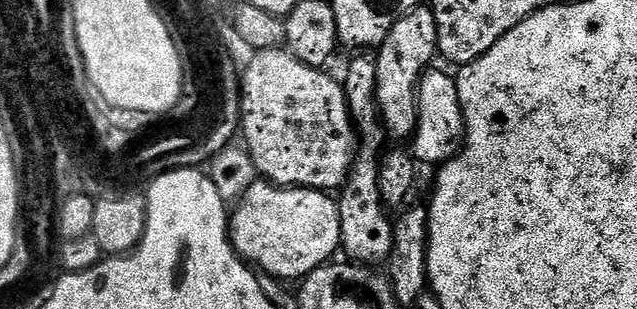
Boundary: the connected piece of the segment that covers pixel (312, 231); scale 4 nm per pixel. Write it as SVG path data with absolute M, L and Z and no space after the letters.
M257 181L246 189L231 212L230 238L236 254L253 268L261 272L264 270L276 281L300 281L314 269L325 266L335 256L332 254L341 250L340 208L327 191L315 191L309 187L278 187L274 183Z

